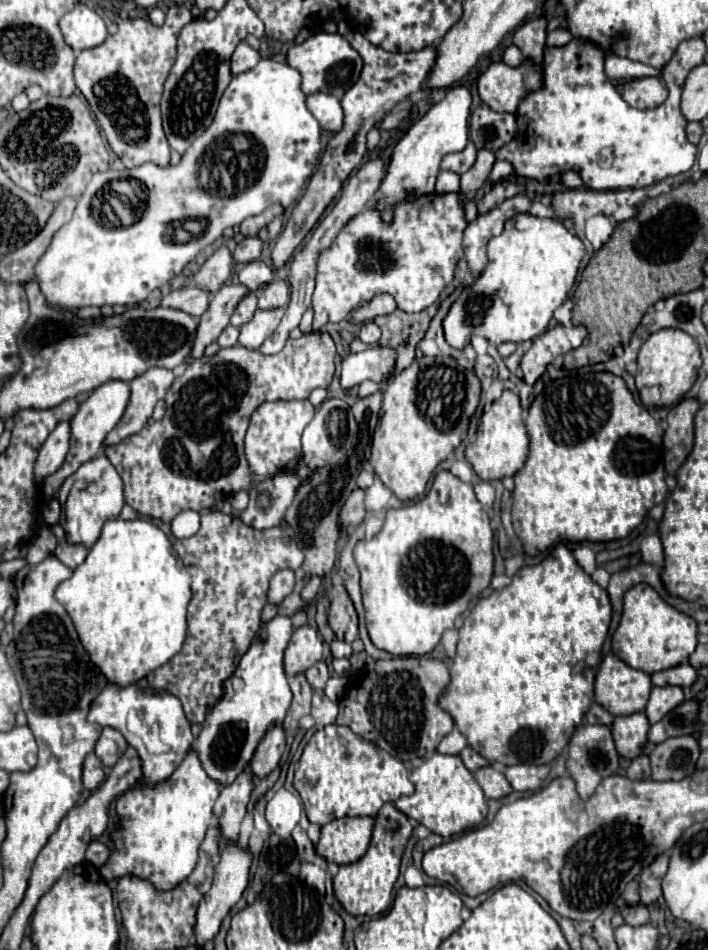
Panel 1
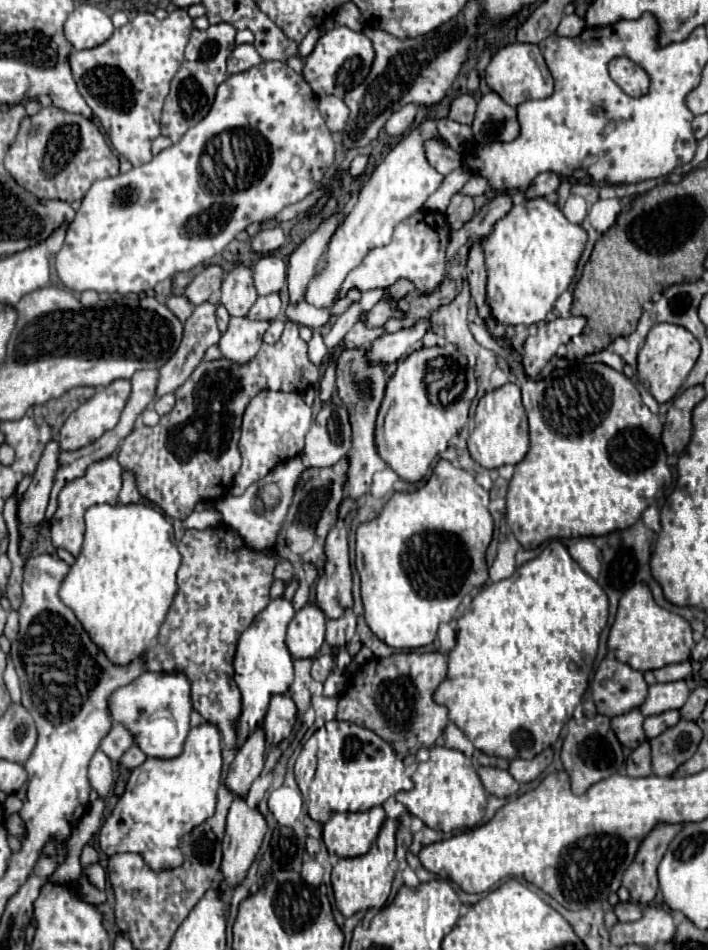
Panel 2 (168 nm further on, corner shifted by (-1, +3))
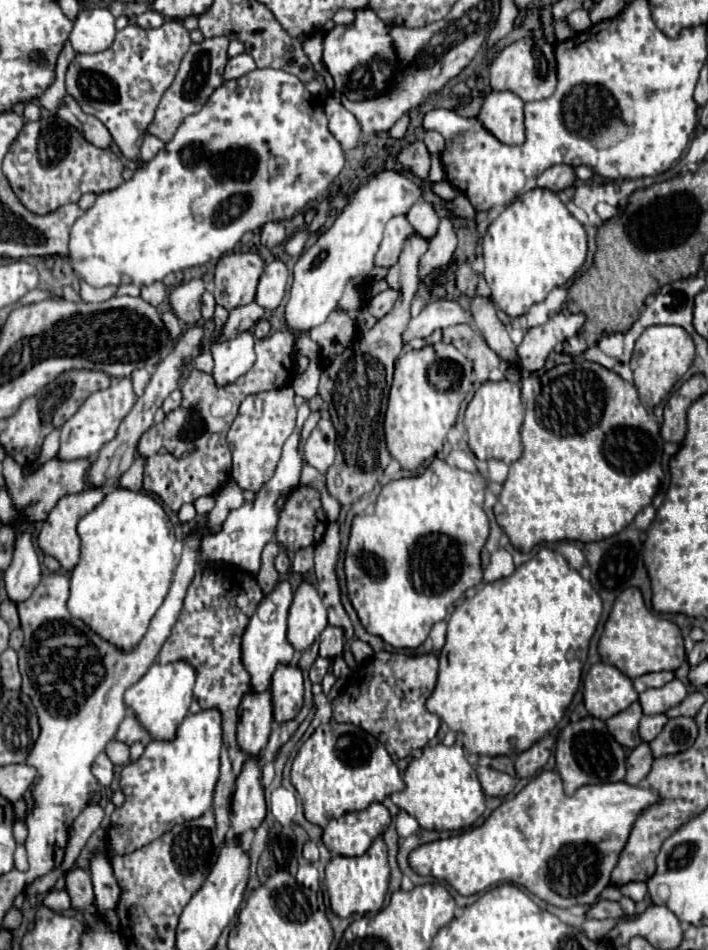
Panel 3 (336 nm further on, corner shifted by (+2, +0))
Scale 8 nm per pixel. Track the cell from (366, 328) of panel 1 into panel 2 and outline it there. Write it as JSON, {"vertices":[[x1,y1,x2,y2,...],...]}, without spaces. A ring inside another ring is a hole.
{"vertices":[[382,299,382,301,378,301,378,303,366,313,364,325,370,327,370,329,374,329,374,327,382,327,382,325,388,321,390,313,392,313,392,303,390,303,388,299]]}

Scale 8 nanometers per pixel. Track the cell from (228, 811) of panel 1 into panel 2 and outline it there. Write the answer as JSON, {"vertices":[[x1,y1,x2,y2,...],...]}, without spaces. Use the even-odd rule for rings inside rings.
{"vertices":[[262,727,256,729,256,733,252,733,244,745,238,747,234,761,230,763,230,769,226,773,224,785,232,791,232,795,236,797,246,797,248,789,252,785,252,781,260,775,262,767,264,767,264,733]]}

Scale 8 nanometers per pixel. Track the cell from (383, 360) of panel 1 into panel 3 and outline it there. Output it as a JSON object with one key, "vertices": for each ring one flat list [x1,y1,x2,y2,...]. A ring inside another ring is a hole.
{"vertices":[[435,300,427,304,417,318,411,318,403,340,409,342,411,338,427,338,437,328,447,328,455,324,469,324,473,320,471,310,465,310,455,300]]}

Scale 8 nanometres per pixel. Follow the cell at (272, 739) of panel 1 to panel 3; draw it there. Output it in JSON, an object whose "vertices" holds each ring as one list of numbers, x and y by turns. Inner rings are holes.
{"vertices":[[279,664,271,680,275,722,287,722,303,706,303,672,297,664]]}

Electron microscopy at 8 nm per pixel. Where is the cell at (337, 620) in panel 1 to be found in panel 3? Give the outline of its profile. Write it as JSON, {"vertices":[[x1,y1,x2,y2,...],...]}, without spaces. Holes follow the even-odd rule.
{"vertices":[[327,626,327,630,323,632,319,644,321,644,319,654,323,658,337,658,343,652,343,632,339,628]]}

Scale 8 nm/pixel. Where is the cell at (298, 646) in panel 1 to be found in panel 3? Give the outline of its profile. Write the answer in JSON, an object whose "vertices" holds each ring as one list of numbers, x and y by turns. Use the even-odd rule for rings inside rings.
{"vertices":[[301,582,295,590,293,604,289,608,287,638,295,650,307,650,313,640,327,626,327,608,323,606,317,590,309,582]]}

